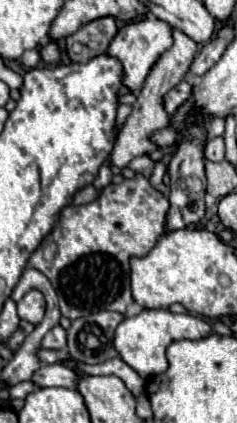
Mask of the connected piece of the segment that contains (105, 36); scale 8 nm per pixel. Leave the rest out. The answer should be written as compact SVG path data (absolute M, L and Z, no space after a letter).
M110 18L94 20L82 26L74 36L66 38L66 54L70 62L88 62L90 58L104 54L116 32L116 22Z

